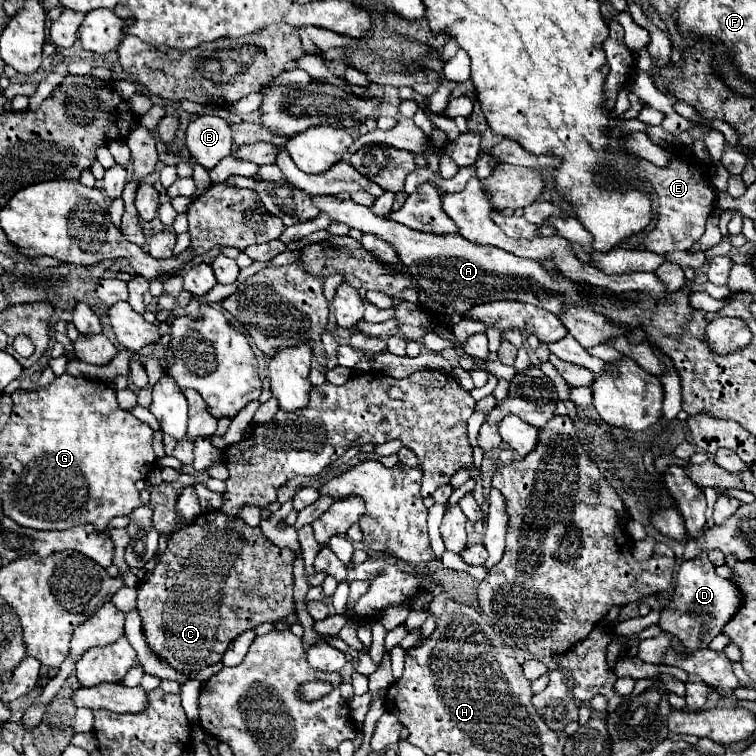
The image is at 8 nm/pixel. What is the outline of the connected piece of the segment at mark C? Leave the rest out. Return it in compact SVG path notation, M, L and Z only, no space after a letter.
M220 510L202 512L188 526L170 536L168 548L156 568L148 580L138 586L136 608L142 618L146 642L174 670L184 674L220 662L230 642L242 632L262 622L284 622L288 616L296 614L292 598L294 558L294 550L274 546L260 528L252 528L240 518L228 518Z

